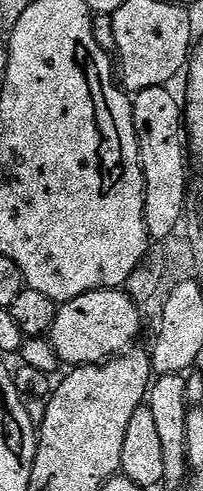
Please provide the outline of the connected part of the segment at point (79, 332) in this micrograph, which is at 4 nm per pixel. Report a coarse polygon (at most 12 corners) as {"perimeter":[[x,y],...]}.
{"perimeter":[[125,290],[61,304],[48,342],[63,364],[97,365],[135,346]]}

